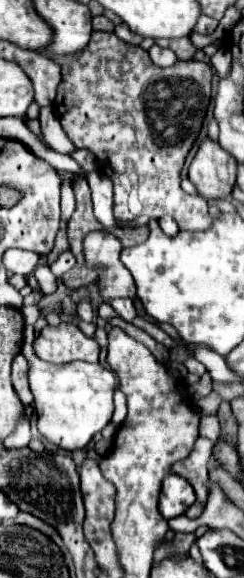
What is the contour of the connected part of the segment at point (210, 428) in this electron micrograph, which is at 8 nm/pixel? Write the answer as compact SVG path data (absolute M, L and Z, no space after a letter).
M215 415L202 416L199 423L199 435L216 443L220 436L220 422Z

